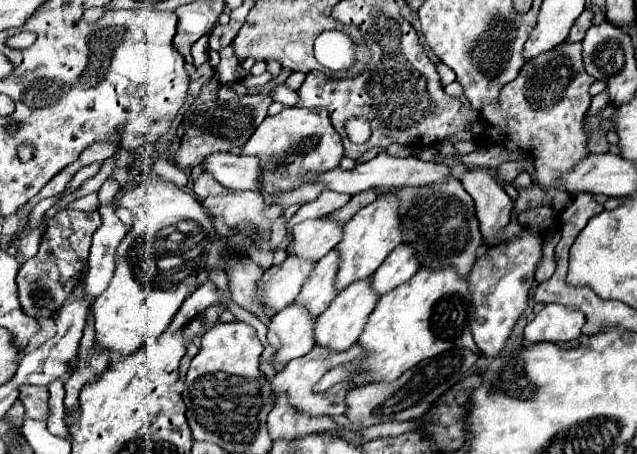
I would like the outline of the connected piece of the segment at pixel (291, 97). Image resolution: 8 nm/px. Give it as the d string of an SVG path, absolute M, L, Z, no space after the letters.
M285 84L277 85L270 91L270 95L273 101L283 103L286 107L295 107L299 101L297 93L287 88Z

